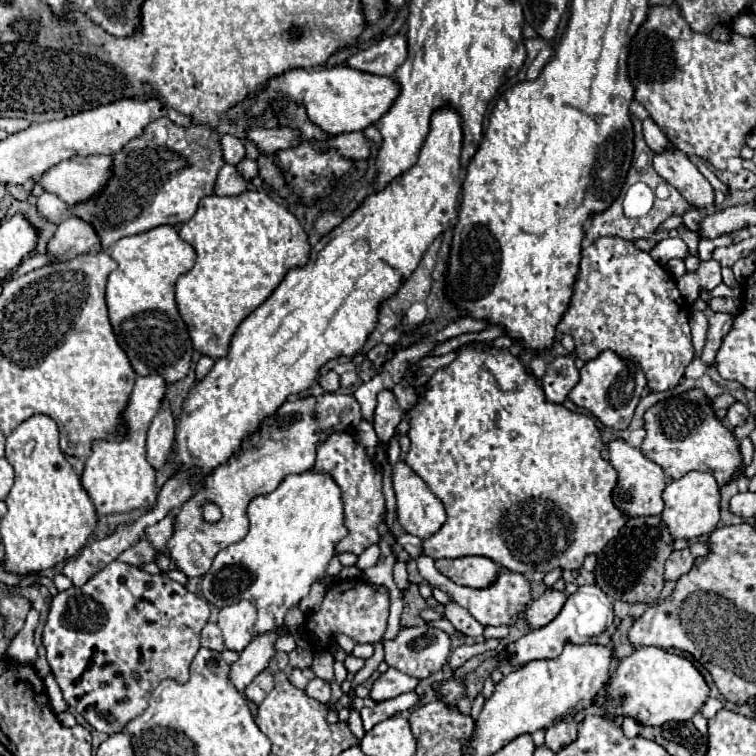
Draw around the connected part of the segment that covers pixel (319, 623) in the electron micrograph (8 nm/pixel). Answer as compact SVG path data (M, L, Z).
M346 580L332 584L324 596L324 602L318 612L314 612L308 622L306 622L306 632L308 636L320 644L326 646L330 644L332 634L348 634L360 644L374 644L382 640L384 630L386 630L386 620L388 620L388 590L384 586L370 584L366 580Z

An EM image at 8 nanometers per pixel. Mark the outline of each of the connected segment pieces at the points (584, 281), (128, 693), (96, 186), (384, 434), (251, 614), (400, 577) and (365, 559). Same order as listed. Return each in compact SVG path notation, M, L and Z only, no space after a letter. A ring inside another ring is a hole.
M598 238L588 248L582 250L580 272L574 282L574 292L570 298L570 306L558 322L556 330L560 334L570 334L576 342L578 358L592 360L604 350L614 350L624 358L638 362L648 378L648 388L652 392L672 390L680 378L684 376L686 364L694 358L694 346L690 340L688 326L690 304L678 292L674 278L666 272L666 268L656 262L648 252L638 250L630 240L622 238Z
M114 560L86 584L70 586L50 598L48 618L42 628L42 644L50 670L68 706L94 730L116 734L148 708L150 694L162 680L172 678L182 684L188 680L188 668L200 648L200 630L208 622L208 616L208 602L188 592L186 586L162 574L154 576L138 566Z
M72 156L40 176L44 192L52 192L74 206L100 192L112 176L112 156Z
M382 390L378 394L378 404L376 404L376 410L374 410L374 430L378 434L378 438L388 444L390 438L394 436L396 432L396 426L400 424L400 420L404 418L404 412L400 410L394 394L390 390Z
M248 600L226 606L218 612L218 626L224 634L224 644L228 650L242 652L254 638L256 608Z
M396 558L396 562L394 562L394 582L398 584L398 588L400 588L400 590L404 590L404 588L406 588L406 584L408 584L406 564L404 564L404 562L400 562L398 558Z
M376 544L376 546L372 546L372 548L364 550L364 552L358 556L356 568L360 568L360 570L366 570L366 568L374 566L378 560L380 560L380 550L378 550L378 544Z

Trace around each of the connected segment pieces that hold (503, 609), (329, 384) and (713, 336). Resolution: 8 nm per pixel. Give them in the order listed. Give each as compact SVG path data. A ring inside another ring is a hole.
M420 556L416 560L416 564L418 564L418 570L420 570L422 578L426 578L432 588L440 588L442 592L446 592L454 604L466 608L484 626L512 626L522 616L522 612L526 610L528 602L532 600L530 598L530 594L532 594L530 580L524 574L518 574L518 572L500 570L500 574L494 580L494 584L490 584L486 588L470 588L470 586L460 586L460 584L448 580L446 576L442 576L434 568L434 560L428 558L428 556Z
M330 370L328 374L324 374L324 376L320 378L320 386L324 388L324 392L336 392L336 390L340 388L340 378L338 378L338 374L336 374L334 370Z
M725 313L712 314L708 319L708 340L702 352L706 364L714 364L714 354L722 344L722 338L730 332L730 318Z

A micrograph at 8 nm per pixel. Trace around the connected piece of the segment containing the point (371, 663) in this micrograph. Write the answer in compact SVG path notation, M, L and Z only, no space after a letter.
M374 644L374 656L370 656L368 660L366 660L366 664L364 664L364 668L358 672L358 674L354 674L354 680L351 682L352 689L355 689L358 684L362 684L366 678L370 678L370 674L376 670L376 666L382 662L382 644Z

